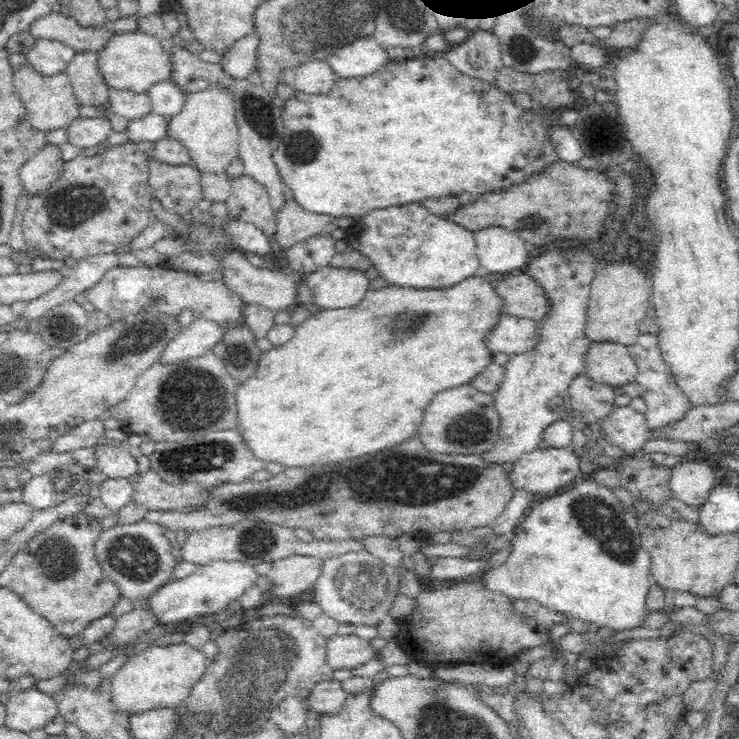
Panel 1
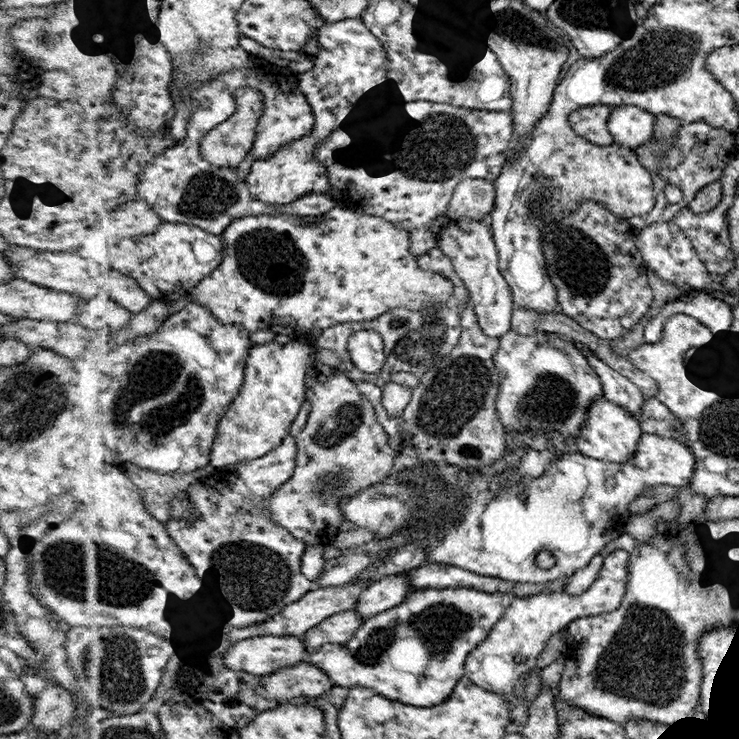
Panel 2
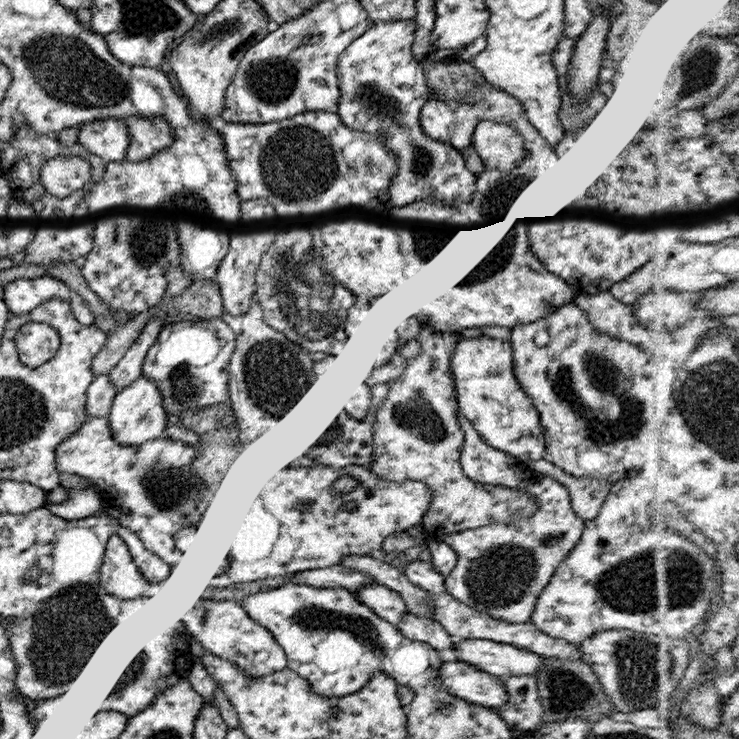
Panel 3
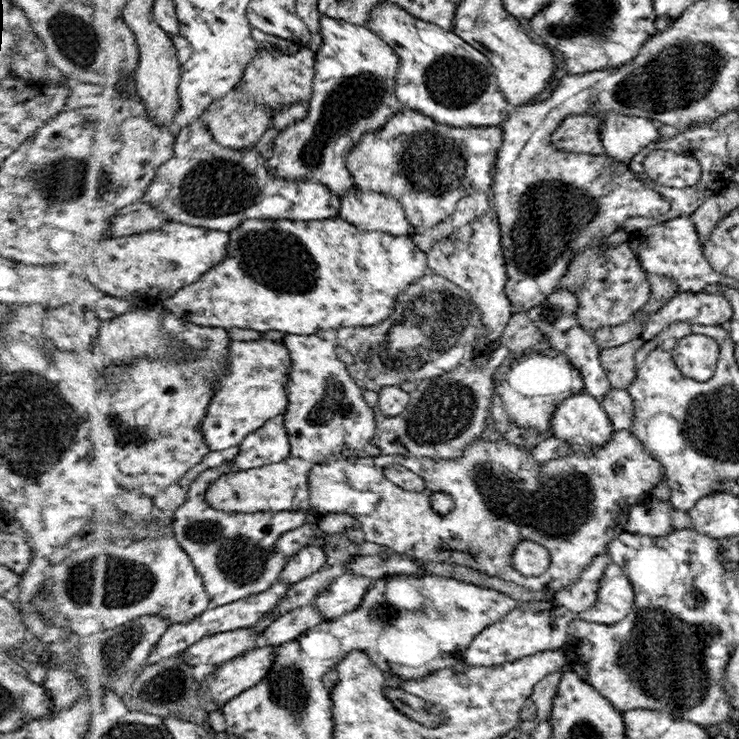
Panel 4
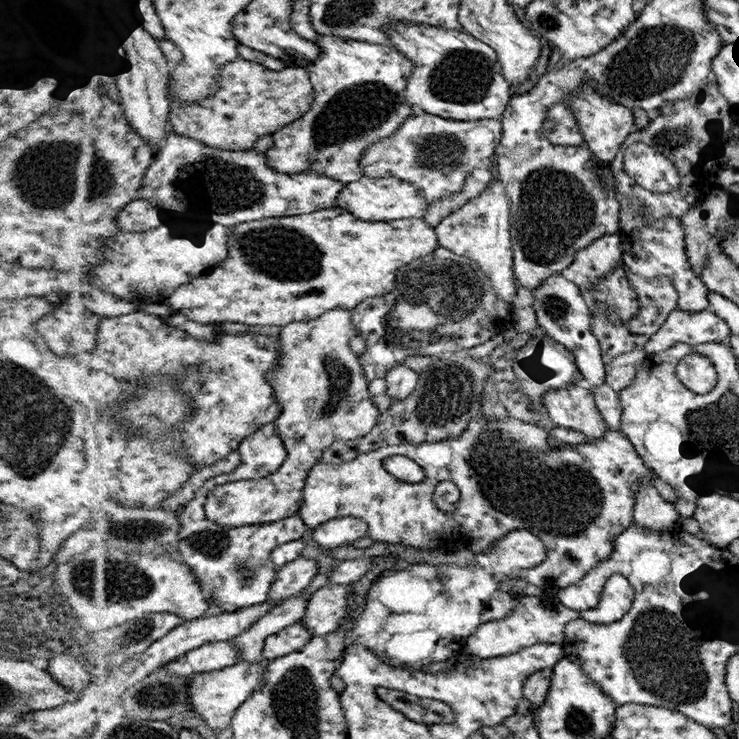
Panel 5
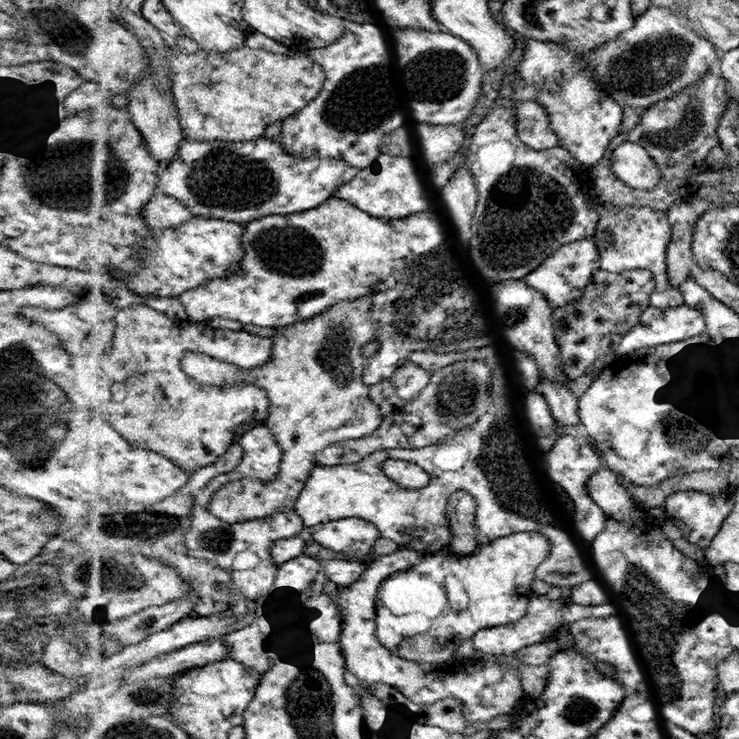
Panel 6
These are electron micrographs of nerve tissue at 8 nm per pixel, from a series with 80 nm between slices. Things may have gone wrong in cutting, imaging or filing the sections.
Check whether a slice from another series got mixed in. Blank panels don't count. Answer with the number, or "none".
1

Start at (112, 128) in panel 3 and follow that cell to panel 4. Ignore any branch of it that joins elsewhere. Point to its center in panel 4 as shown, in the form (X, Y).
(626, 135)

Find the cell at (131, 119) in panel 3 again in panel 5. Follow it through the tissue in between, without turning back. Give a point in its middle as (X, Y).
(560, 126)

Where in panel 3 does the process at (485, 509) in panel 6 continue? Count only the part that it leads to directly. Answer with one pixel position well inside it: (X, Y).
(156, 488)

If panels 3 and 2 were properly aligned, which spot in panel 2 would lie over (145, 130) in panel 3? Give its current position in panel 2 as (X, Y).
(583, 115)

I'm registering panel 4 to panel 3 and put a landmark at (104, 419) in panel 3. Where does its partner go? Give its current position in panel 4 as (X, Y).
(626, 436)

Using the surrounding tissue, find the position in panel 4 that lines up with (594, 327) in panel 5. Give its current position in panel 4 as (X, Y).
(589, 325)

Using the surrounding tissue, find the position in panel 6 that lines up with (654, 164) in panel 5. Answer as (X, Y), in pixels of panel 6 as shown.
(647, 165)

